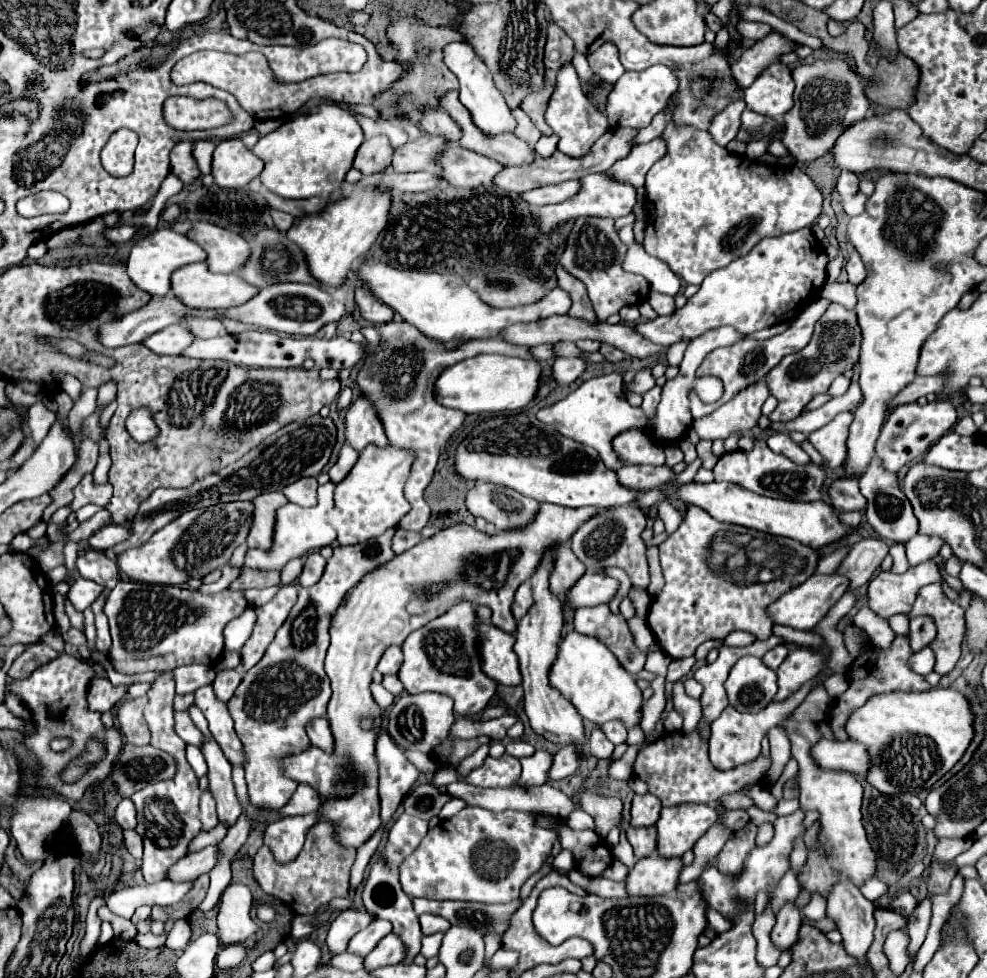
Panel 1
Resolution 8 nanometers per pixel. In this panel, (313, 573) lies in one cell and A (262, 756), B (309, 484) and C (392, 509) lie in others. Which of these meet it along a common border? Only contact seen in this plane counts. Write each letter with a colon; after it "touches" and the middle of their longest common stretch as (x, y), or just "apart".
A: touches (318, 580)
B: apart
C: apart

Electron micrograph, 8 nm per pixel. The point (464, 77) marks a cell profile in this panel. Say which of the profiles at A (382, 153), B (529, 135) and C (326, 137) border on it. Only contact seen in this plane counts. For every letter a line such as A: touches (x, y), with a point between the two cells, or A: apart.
A: apart
B: touches (515, 120)
C: apart

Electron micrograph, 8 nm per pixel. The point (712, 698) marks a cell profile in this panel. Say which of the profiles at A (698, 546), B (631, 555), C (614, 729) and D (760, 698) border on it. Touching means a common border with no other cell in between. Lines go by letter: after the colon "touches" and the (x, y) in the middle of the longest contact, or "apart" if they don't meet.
A: touches (764, 639)
B: apart
C: apart
D: touches (731, 669)

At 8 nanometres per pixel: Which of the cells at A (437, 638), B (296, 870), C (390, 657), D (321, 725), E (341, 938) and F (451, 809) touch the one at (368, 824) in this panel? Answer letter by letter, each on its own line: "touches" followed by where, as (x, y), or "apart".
A: touches (438, 616)
B: touches (336, 838)
C: touches (384, 652)
D: touches (331, 731)
E: apart
F: apart

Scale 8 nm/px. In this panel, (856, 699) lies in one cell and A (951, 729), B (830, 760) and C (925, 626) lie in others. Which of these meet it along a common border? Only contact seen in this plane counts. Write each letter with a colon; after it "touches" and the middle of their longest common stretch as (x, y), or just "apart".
A: touches (878, 694)
B: touches (842, 740)
C: touches (909, 644)

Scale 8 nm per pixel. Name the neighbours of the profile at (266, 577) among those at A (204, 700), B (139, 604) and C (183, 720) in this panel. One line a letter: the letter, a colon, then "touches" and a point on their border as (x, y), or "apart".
A: apart
B: touches (235, 590)
C: apart

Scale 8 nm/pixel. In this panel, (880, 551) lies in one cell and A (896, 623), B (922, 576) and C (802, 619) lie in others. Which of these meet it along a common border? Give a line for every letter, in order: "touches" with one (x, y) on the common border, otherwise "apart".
A: apart
B: touches (873, 575)
C: touches (845, 578)

